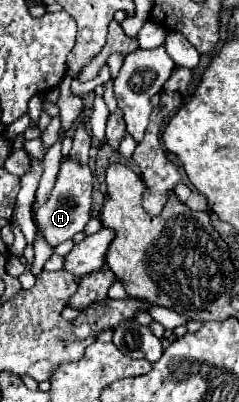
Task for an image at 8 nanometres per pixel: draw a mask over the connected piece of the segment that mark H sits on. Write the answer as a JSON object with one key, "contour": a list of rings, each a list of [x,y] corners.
{"contour":[[[66,157],[60,163],[60,171],[56,177],[56,183],[50,191],[50,197],[44,205],[40,205],[34,213],[34,223],[42,231],[46,243],[50,247],[56,247],[68,239],[72,239],[76,233],[84,229],[84,225],[90,219],[90,205],[92,205],[92,173],[88,165],[82,165],[70,157]]]}

